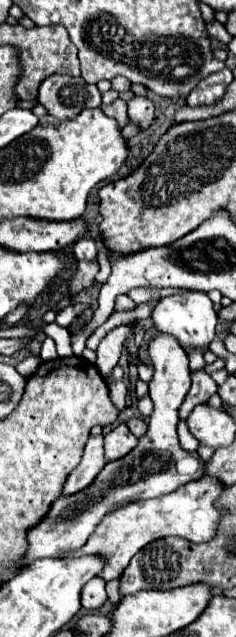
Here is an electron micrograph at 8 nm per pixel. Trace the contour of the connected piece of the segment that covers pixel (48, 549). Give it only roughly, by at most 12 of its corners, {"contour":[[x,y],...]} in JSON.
{"contour":[[150,343],[150,429],[26,531],[22,565],[82,549],[104,515],[198,479],[180,447],[188,355]]}

